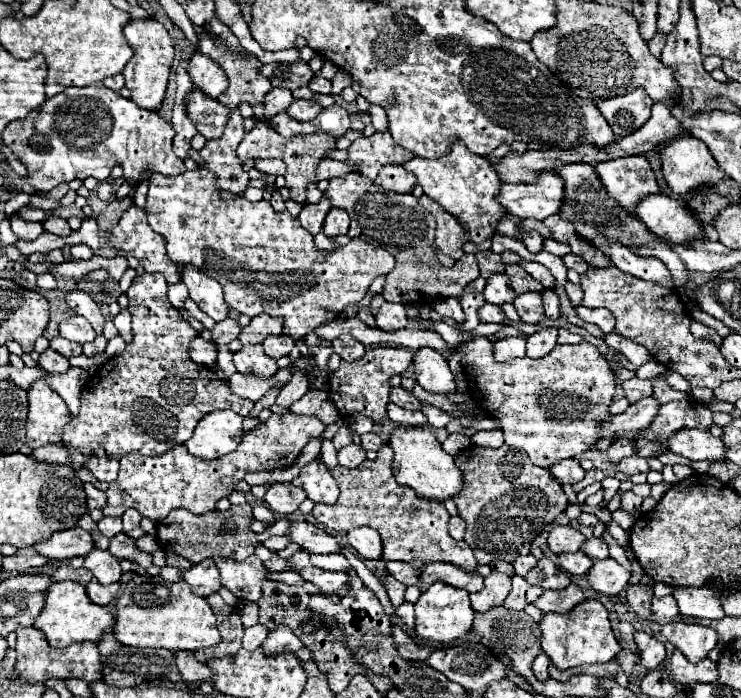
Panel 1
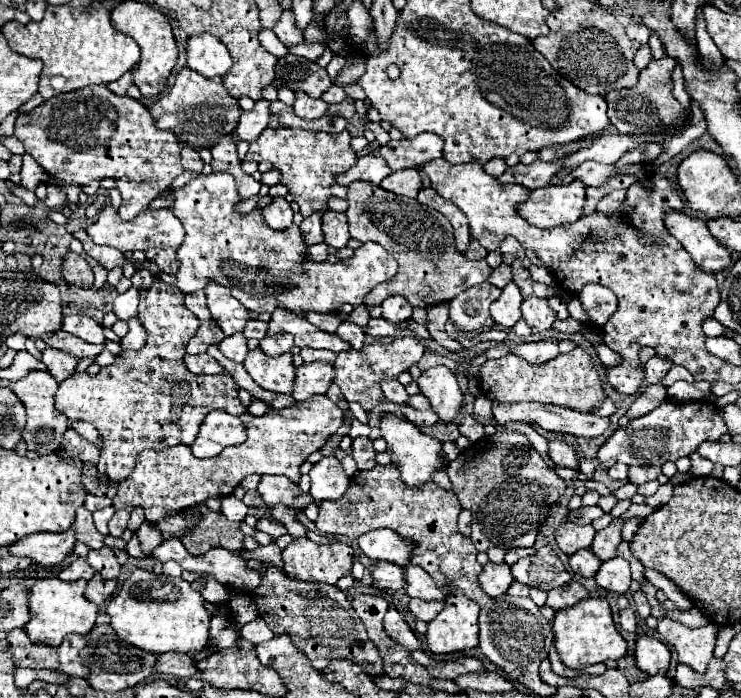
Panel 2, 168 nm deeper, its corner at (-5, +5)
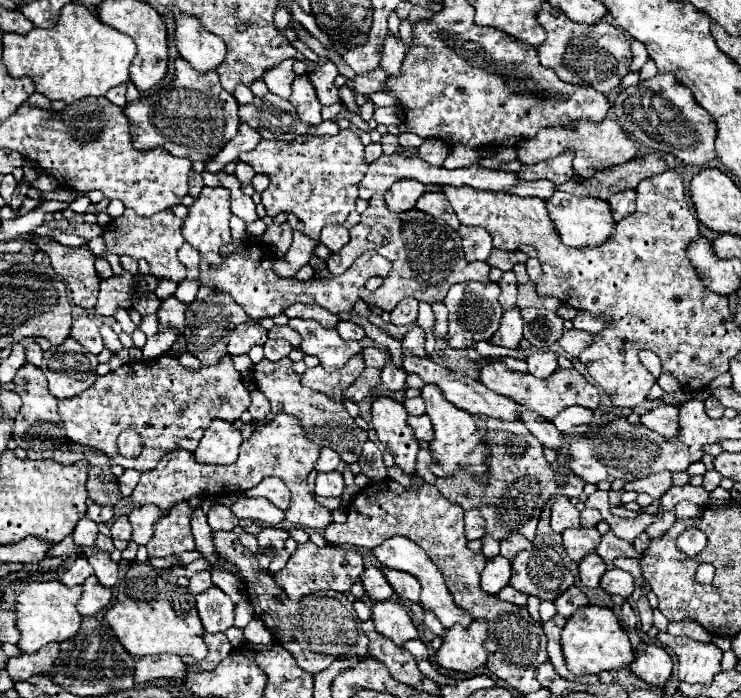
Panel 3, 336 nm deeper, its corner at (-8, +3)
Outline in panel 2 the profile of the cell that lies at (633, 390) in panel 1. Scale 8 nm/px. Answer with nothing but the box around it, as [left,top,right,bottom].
[627,383,667,419]

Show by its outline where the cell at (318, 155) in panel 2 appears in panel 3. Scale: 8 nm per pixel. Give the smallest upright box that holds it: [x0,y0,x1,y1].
[240,129,368,239]

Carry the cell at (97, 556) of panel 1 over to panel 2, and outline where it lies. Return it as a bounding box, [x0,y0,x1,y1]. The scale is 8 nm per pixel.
[87,547,121,579]

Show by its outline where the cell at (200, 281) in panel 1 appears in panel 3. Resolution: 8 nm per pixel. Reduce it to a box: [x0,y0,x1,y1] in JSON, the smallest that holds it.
[228,321,266,355]

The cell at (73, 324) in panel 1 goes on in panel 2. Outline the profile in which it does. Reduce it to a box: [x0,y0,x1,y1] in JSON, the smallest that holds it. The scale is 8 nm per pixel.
[63,315,105,343]

